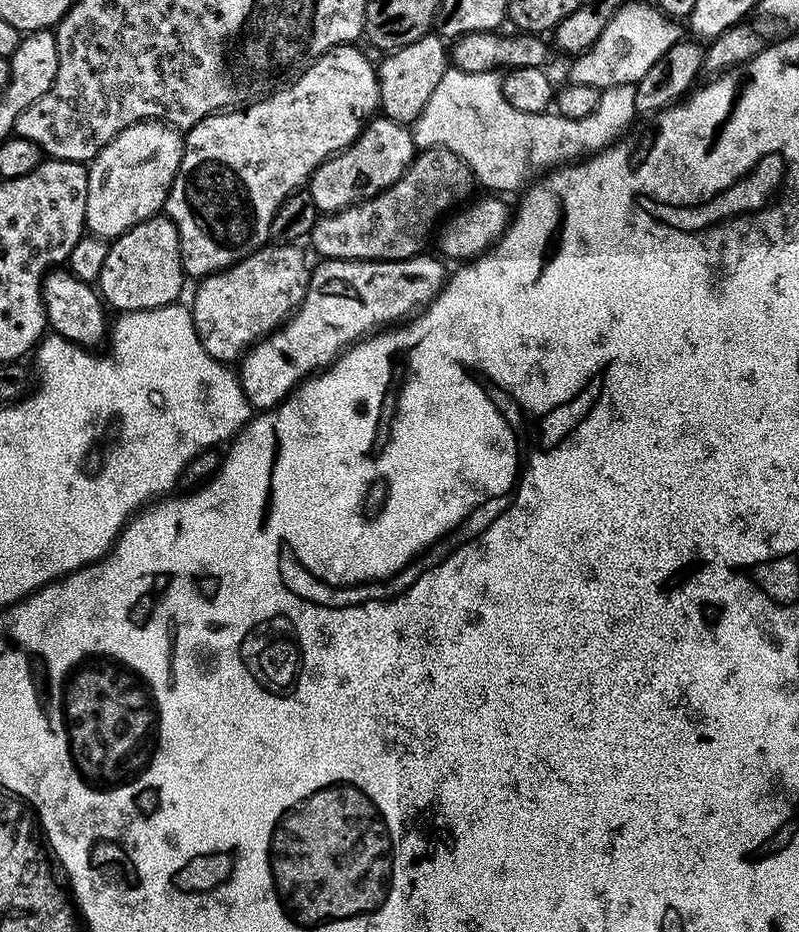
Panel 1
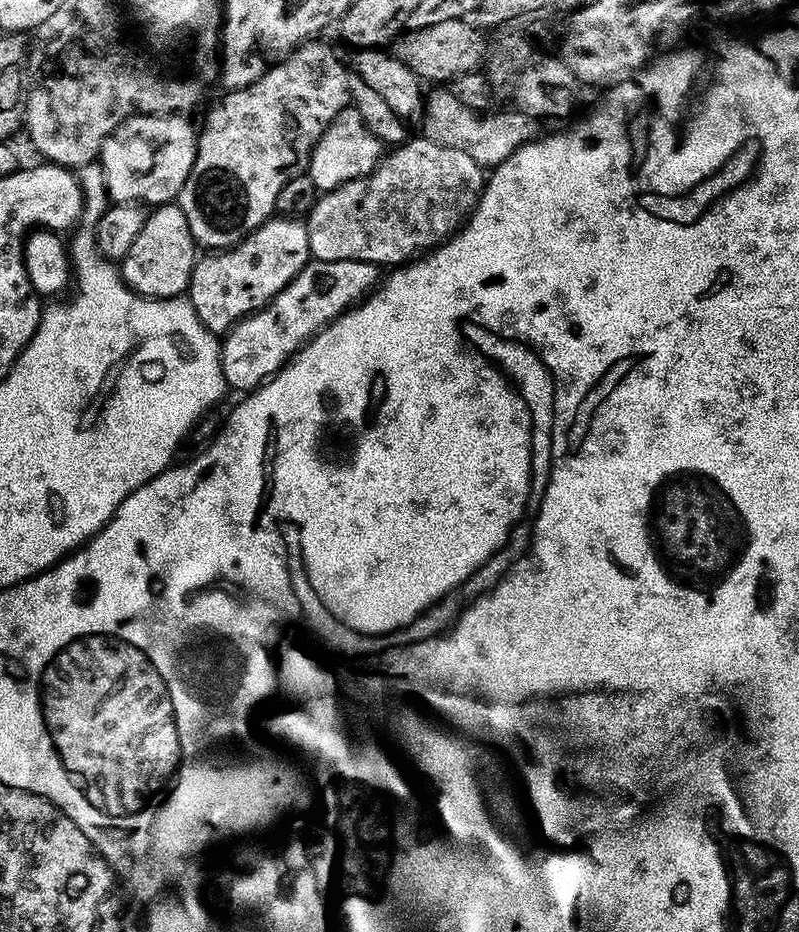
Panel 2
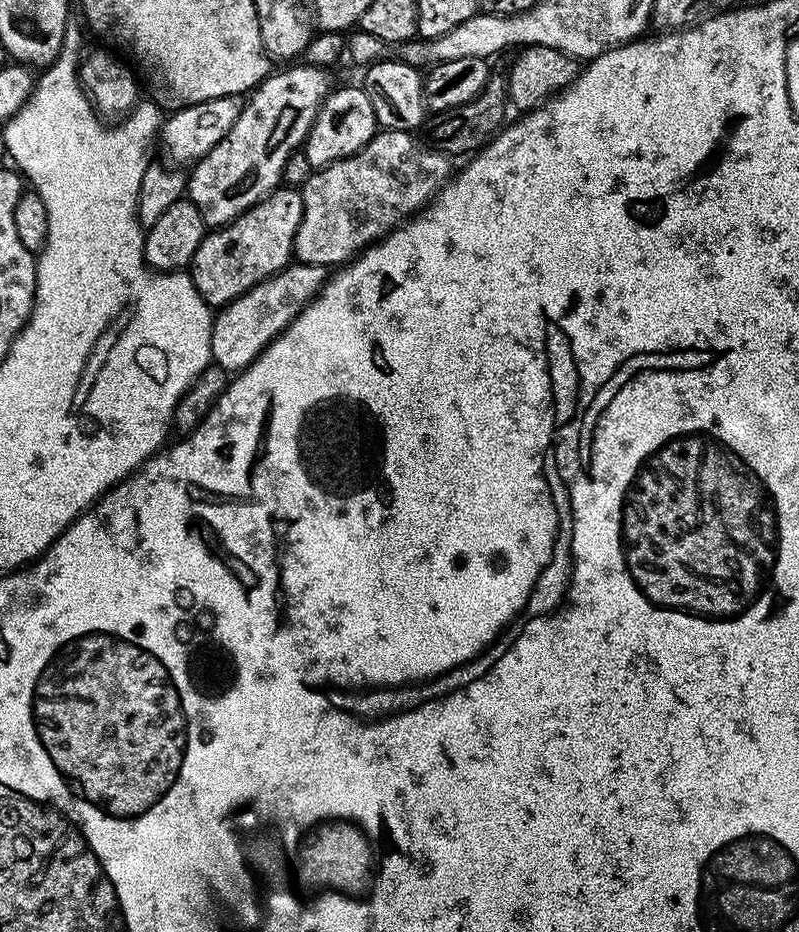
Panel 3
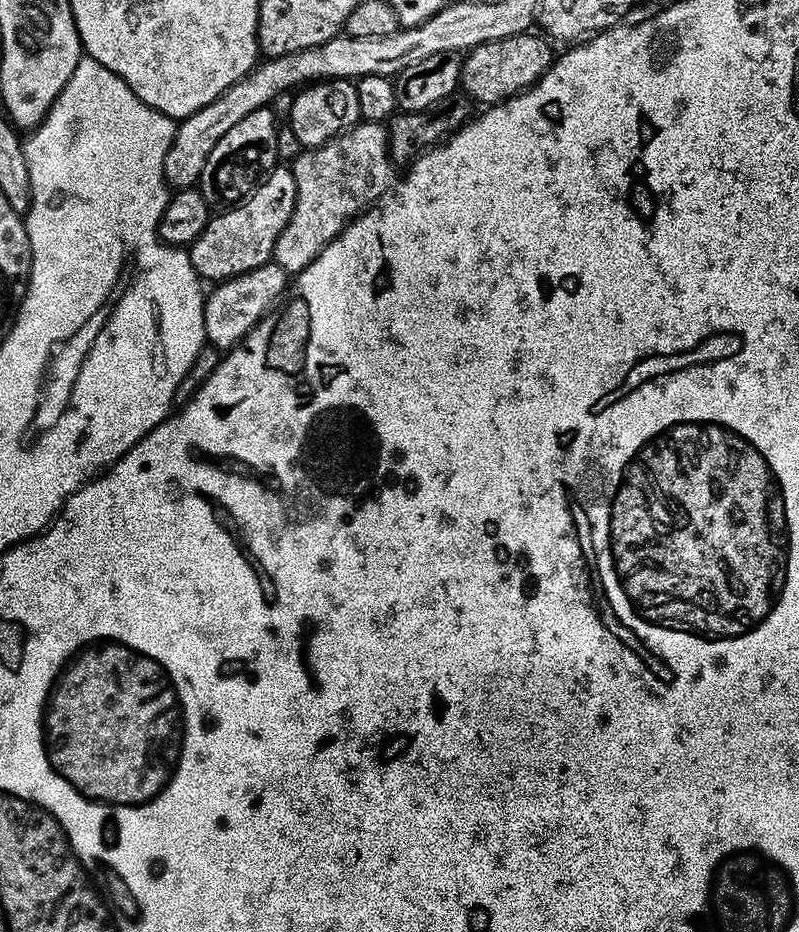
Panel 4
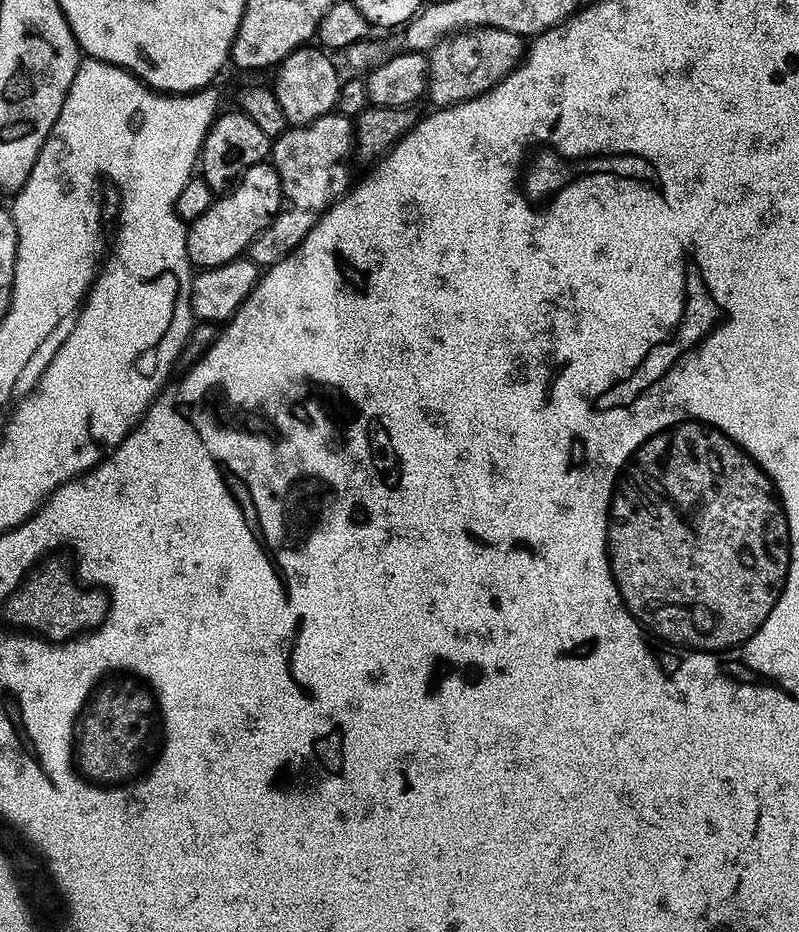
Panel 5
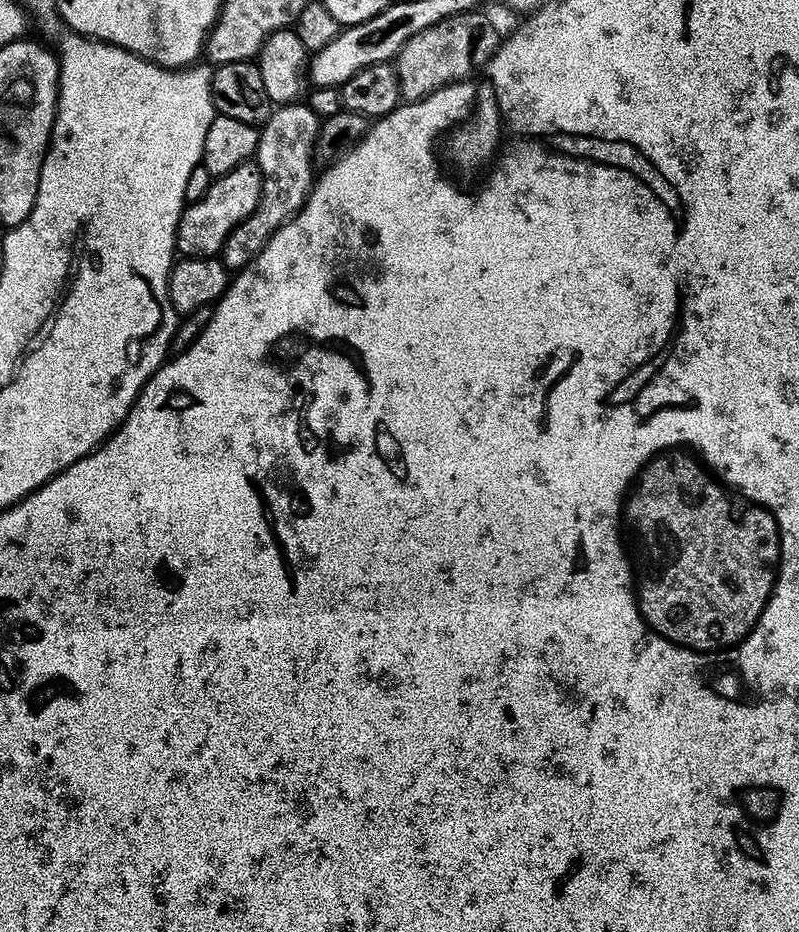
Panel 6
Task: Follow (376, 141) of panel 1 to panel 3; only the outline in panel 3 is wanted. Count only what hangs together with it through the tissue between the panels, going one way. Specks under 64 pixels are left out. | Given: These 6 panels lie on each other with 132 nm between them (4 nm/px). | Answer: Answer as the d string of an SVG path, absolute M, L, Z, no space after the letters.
M363 87L340 88L337 92L335 89L324 97L312 128L308 131L308 138L302 145L302 151L312 169L325 168L342 158L350 158L350 154L358 154L358 150L362 150L362 146L366 146L377 131L374 106L370 106L370 98Z

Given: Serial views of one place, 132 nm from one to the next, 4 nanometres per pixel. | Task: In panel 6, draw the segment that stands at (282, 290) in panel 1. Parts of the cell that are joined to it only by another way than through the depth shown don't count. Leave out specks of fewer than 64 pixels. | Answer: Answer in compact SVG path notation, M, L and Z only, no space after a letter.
M255 159L234 166L230 174L215 177L202 198L185 203L176 231L177 253L184 258L219 257L230 230L254 214L254 206L258 206L258 198L262 194L263 181L264 176L258 170Z

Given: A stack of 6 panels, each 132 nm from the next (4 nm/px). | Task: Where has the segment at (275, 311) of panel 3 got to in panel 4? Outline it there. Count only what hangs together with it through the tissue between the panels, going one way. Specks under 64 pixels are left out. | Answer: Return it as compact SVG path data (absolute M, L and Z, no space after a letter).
M275 262L246 270L246 274L238 274L229 280L219 281L213 287L216 289L209 291L204 298L204 334L207 343L221 350L236 347L263 316L277 307L289 284L290 273L282 270L282 266Z

